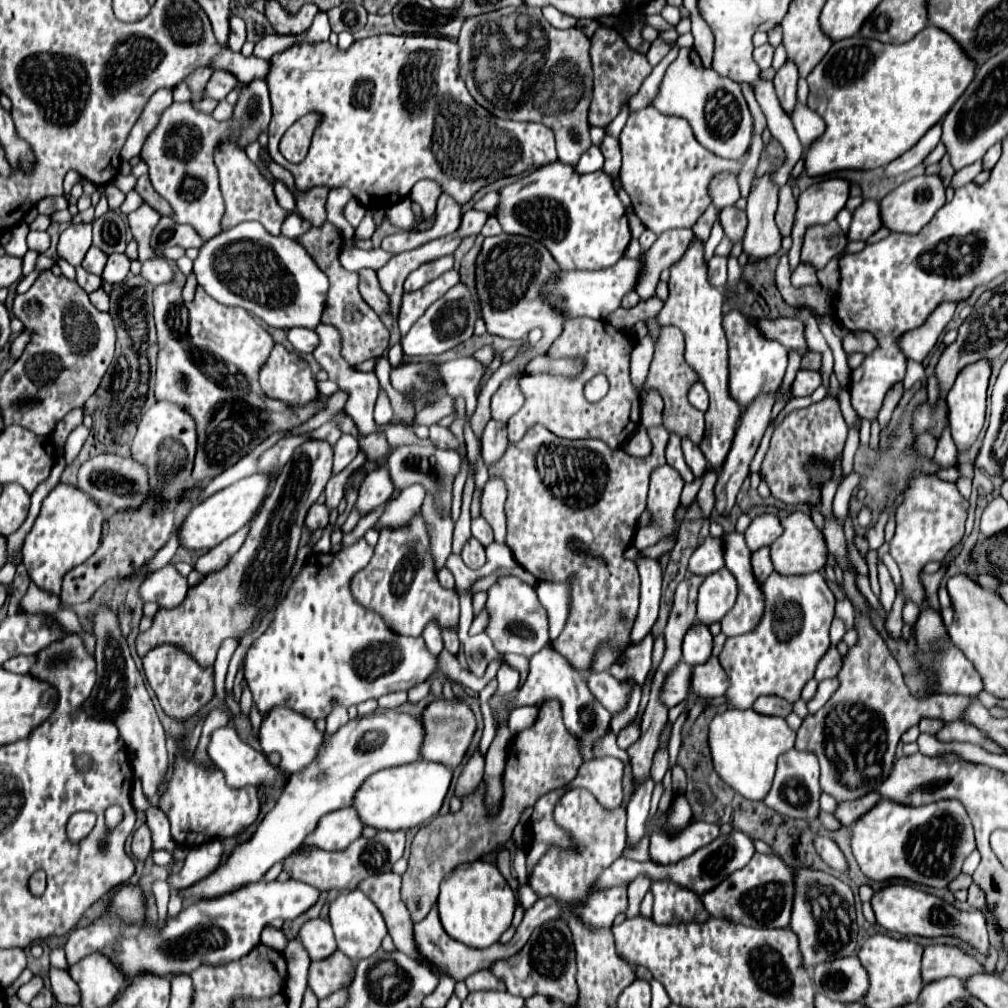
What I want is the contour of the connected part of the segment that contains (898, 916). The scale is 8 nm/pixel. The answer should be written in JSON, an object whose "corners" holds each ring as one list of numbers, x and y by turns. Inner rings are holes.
{"corners":[[892,883,876,891,870,899,872,911,876,915,876,923,882,925,886,931,896,931,902,935,922,935,922,937,938,937,938,935,956,935,962,941,972,943,982,953,988,951,988,931,982,911,958,911,950,903,924,893,920,889,914,889,910,885]]}

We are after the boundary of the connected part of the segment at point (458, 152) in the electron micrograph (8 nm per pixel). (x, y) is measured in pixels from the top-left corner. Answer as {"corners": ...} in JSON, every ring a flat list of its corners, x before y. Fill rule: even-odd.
{"corners":[[381,34,374,37,366,37,360,41,354,41,346,51,340,51,338,47,332,47,328,41,320,43,316,47,310,45,298,45,292,47,284,53,278,53,270,59,272,67,270,73,266,77,268,89,270,89,270,99,272,99,272,121,270,121,270,143,268,143,268,151,270,157,280,163,282,167,286,167,292,175,294,175,294,183,298,191,308,191,312,187,326,187,326,189,338,189,338,187,348,187,354,195,354,199,358,199,360,205,366,207,366,201,388,201,393,203,396,201,396,193,399,194,399,199,406,198,409,195,412,187,420,179,432,179,440,185,442,193,448,193,450,197,456,199,458,205,466,205,482,187,494,183,496,179,502,177,510,177,510,175,520,175,528,169,536,169,542,165,548,165,552,161,556,161,556,149,554,149,554,133,552,129,548,129,542,123,516,123,516,121,506,121,506,119,498,119,494,117,490,111,486,111,484,107,480,107,472,95,468,93,464,81,458,77,458,45,454,39,448,37,416,37,416,35,396,35],[310,111,318,111,324,115,322,125,316,129,314,137,312,137,312,147,306,155,306,159,298,165,286,161,282,157,282,153,278,151,278,143,280,137,284,135,284,131,302,115,310,113]]}

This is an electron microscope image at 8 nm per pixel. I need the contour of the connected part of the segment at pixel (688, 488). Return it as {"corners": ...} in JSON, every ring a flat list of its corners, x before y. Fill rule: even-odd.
{"corners":[[694,479,692,483,684,485,684,491,682,491,682,499,680,499,680,503,682,503,682,505,690,505,690,503,696,499,698,489,700,489,700,479]]}

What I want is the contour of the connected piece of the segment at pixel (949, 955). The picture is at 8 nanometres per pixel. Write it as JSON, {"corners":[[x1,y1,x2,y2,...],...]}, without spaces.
{"corners":[[928,945,922,957,922,979,924,983,940,977,972,977,972,973,986,973,984,965,966,955,956,945]]}

